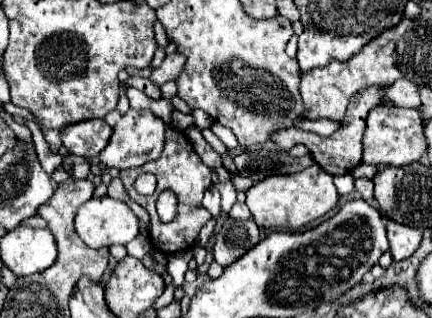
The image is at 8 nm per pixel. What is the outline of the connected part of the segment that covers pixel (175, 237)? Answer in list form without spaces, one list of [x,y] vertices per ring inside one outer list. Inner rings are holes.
[[[175,128],[167,130],[167,142],[165,142],[163,154],[157,160],[151,160],[147,164],[135,168],[133,172],[123,170],[119,178],[123,180],[123,186],[125,186],[127,194],[149,212],[149,218],[151,218],[149,236],[151,236],[153,246],[159,252],[163,252],[163,254],[173,254],[173,252],[189,250],[195,244],[199,230],[211,220],[211,214],[207,210],[197,210],[201,200],[203,200],[205,190],[211,186],[211,168],[203,164],[199,154],[193,150],[193,144],[189,142],[189,138],[181,130],[175,130]],[[143,172],[151,172],[151,174],[157,176],[157,190],[151,196],[143,196],[143,194],[135,192],[135,188],[133,188],[133,182],[135,182],[137,174],[143,174]],[[163,190],[171,190],[177,196],[177,216],[171,222],[167,222],[167,224],[163,224],[159,220],[157,210],[155,210],[155,202],[157,202],[157,198],[159,198],[159,194]]]

